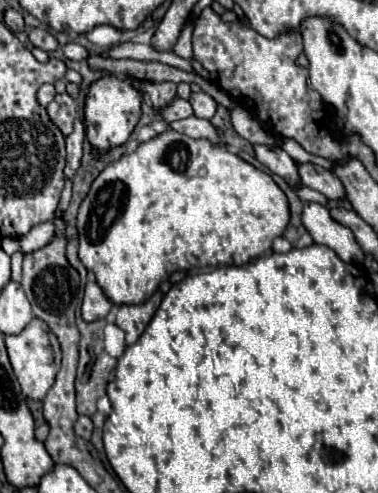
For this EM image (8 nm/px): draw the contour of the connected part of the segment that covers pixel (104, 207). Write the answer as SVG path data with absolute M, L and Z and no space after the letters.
M166 130L158 136L154 136L148 142L142 142L134 152L120 156L116 162L108 164L98 178L92 182L88 196L82 200L80 210L78 210L78 236L80 236L80 260L82 264L96 274L96 282L104 290L104 294L114 302L114 304L142 304L146 298L150 298L162 280L170 276L174 270L188 270L188 268L206 268L206 266L218 266L226 262L234 262L236 266L242 266L258 256L262 256L266 250L272 248L272 240L282 236L284 228L290 222L290 208L288 208L288 198L286 194L278 188L278 184L272 180L270 174L258 170L256 166L248 164L240 156L232 154L224 144L212 144L202 140L188 138L186 134L182 136L176 130Z

